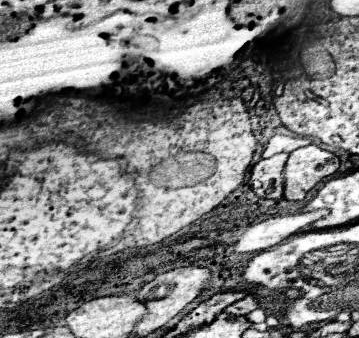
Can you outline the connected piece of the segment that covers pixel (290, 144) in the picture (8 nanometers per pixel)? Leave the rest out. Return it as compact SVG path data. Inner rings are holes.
M276 134L270 138L270 142L266 144L264 152L262 152L262 158L270 158L274 154L280 154L280 152L294 152L302 146L308 146L310 144L310 138L302 138L302 136L286 136L286 134Z

